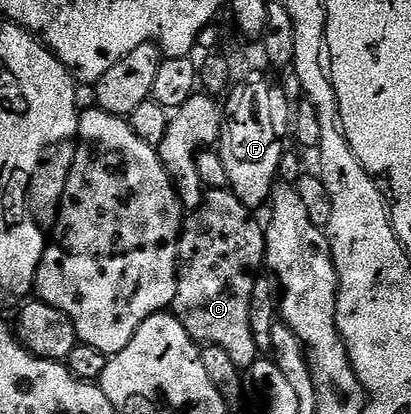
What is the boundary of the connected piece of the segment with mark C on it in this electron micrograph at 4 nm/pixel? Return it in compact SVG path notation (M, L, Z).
M215 188L205 193L200 206L184 217L181 225L181 258L177 266L177 293L171 305L172 315L198 345L219 346L227 350L235 366L248 370L259 351L251 330L251 300L257 275L265 264L265 228L254 213L231 190Z

